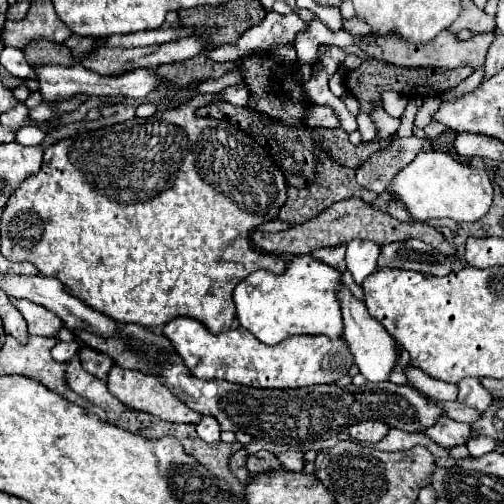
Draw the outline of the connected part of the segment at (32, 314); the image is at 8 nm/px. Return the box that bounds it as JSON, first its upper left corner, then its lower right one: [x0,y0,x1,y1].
[15,300,63,338]

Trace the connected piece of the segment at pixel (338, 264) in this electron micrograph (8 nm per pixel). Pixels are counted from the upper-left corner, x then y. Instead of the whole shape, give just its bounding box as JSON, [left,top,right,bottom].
[311,246,347,274]

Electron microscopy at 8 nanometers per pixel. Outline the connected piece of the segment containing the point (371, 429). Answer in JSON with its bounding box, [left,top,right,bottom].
[349,420,389,442]

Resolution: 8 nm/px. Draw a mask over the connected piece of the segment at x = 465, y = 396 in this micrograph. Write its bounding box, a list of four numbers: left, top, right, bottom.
[457,378,493,412]

